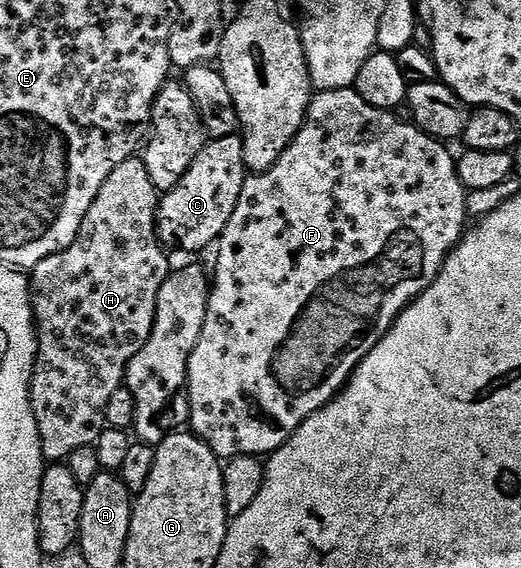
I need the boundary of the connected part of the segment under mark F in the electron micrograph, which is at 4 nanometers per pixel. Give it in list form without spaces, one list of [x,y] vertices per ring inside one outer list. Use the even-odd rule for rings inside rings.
[[[356,89],[348,90],[323,90],[314,93],[313,98],[309,102],[309,114],[305,118],[304,124],[299,128],[299,132],[295,136],[295,140],[283,152],[283,156],[279,156],[279,160],[275,160],[275,164],[269,170],[253,172],[245,179],[242,186],[241,195],[238,202],[235,204],[234,212],[231,213],[231,218],[227,224],[227,228],[221,233],[219,241],[216,243],[215,251],[217,250],[217,267],[211,270],[211,289],[209,291],[209,303],[207,304],[207,312],[203,320],[203,332],[199,336],[199,340],[195,344],[195,348],[189,357],[189,380],[187,383],[187,395],[189,394],[189,422],[192,433],[197,437],[202,438],[217,455],[218,459],[228,460],[239,456],[240,454],[252,454],[254,456],[268,456],[277,450],[288,438],[297,431],[311,415],[319,412],[328,402],[340,394],[341,389],[352,376],[355,368],[363,359],[369,355],[371,348],[375,348],[375,344],[379,344],[379,340],[383,338],[390,328],[393,327],[393,322],[402,312],[409,307],[414,300],[430,284],[439,276],[439,272],[443,268],[443,264],[447,260],[447,256],[461,241],[466,233],[467,215],[465,213],[465,185],[459,180],[457,175],[457,163],[454,155],[449,155],[449,150],[444,141],[431,137],[429,134],[424,134],[416,124],[401,118],[396,118],[398,115],[392,110],[380,110],[371,104],[367,104],[367,100],[363,100],[363,96],[357,94]]]

